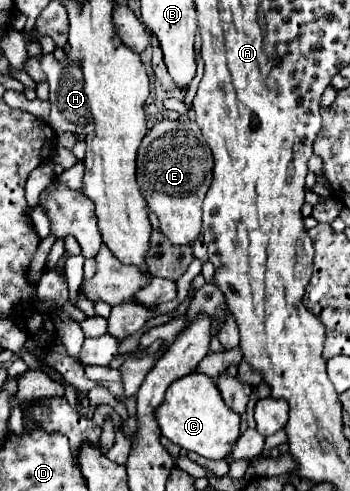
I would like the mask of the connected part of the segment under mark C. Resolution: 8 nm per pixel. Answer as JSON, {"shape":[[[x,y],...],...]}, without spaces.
{"shape":[[[203,373],[185,375],[169,387],[163,405],[157,409],[157,421],[169,441],[207,459],[227,459],[241,437],[241,417],[225,405],[215,381]]]}

